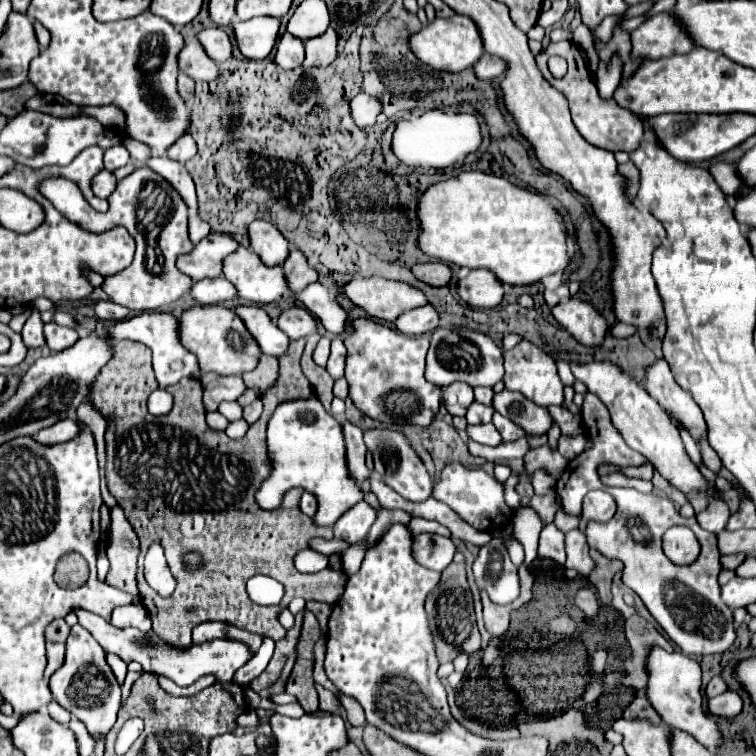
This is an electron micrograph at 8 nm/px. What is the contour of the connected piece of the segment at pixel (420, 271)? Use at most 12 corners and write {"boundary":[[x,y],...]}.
{"boundary":[[443,262],[415,264],[413,274],[427,284],[445,286],[451,268]]}

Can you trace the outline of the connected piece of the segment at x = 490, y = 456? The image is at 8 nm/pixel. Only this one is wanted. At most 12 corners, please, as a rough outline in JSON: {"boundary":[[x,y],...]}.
{"boundary":[[527,438],[481,446],[469,440],[469,452],[489,462],[523,458],[529,450]]}

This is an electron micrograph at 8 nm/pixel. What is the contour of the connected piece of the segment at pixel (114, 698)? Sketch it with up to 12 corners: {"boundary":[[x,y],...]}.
{"boundary":[[75,624],[53,698],[103,736],[121,688],[99,642]]}

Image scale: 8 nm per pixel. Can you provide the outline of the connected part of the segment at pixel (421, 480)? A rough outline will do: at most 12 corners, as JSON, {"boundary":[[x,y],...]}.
{"boundary":[[365,432],[375,470],[411,502],[433,478],[403,434]]}

